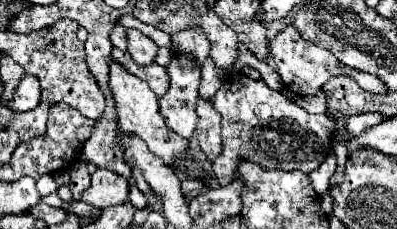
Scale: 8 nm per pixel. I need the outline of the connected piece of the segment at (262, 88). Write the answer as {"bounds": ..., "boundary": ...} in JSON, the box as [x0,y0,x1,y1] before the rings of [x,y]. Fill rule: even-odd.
{"bounds":[213,73,333,187],"boundary":[[[243,73],[229,75],[219,91],[213,95],[213,105],[221,113],[221,141],[223,141],[223,151],[219,157],[213,159],[213,171],[221,187],[229,185],[233,179],[233,173],[237,169],[237,163],[241,159],[249,159],[253,163],[261,163],[261,167],[281,167],[283,171],[303,171],[311,173],[315,167],[319,167],[323,159],[323,151],[327,151],[329,135],[333,129],[333,121],[327,115],[311,115],[299,105],[295,105],[291,99],[287,99],[283,93],[269,89],[263,81],[253,81]]]}

